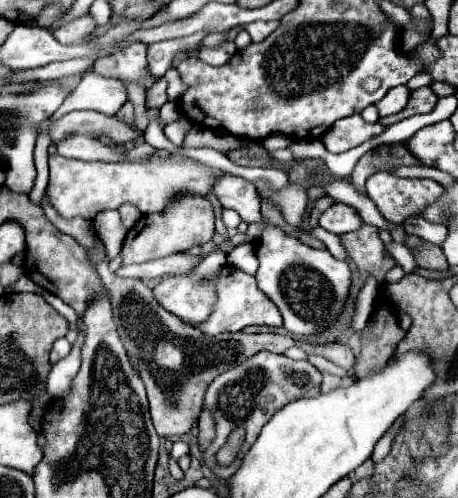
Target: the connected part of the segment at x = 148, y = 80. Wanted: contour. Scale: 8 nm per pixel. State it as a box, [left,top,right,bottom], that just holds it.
[93,43,156,89]

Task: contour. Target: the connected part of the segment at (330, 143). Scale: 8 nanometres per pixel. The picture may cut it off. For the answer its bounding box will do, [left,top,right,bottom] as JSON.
[322,113,386,153]

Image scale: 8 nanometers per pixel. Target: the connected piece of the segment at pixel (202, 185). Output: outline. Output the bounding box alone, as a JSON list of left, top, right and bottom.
[48,154,220,221]

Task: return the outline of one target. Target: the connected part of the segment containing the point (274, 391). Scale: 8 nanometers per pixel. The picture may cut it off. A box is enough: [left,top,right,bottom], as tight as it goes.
[202,351,322,479]

